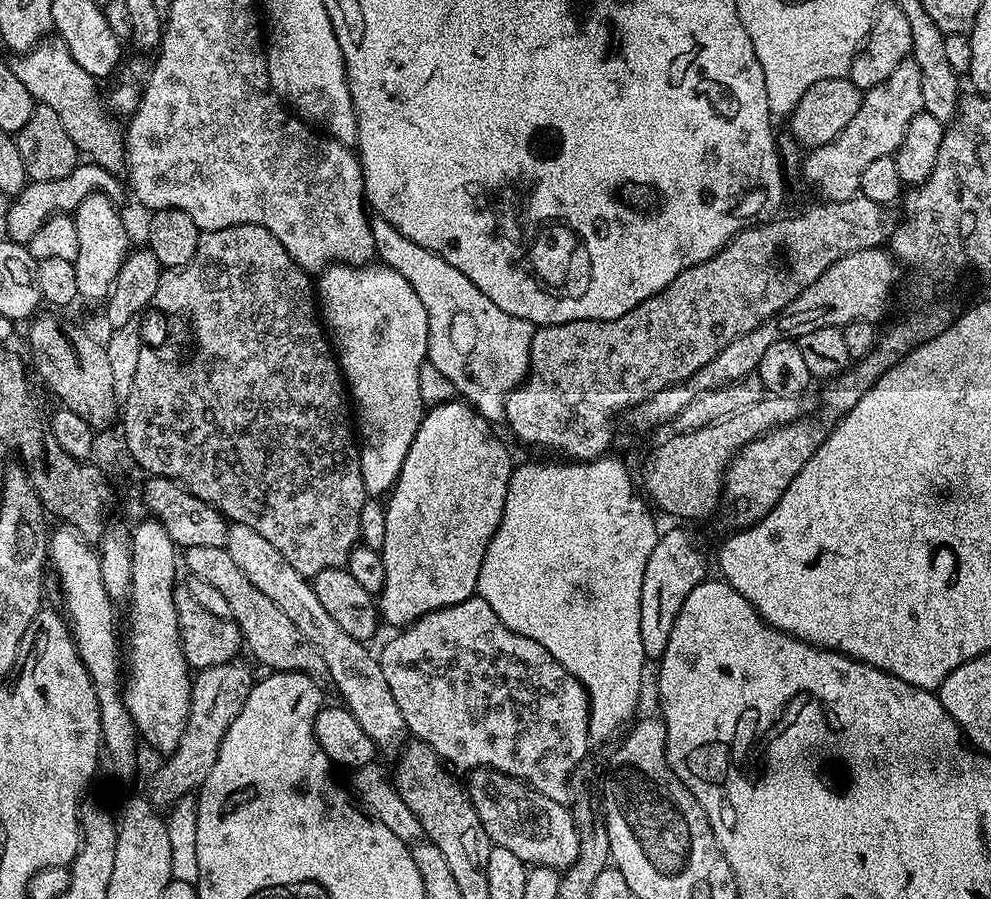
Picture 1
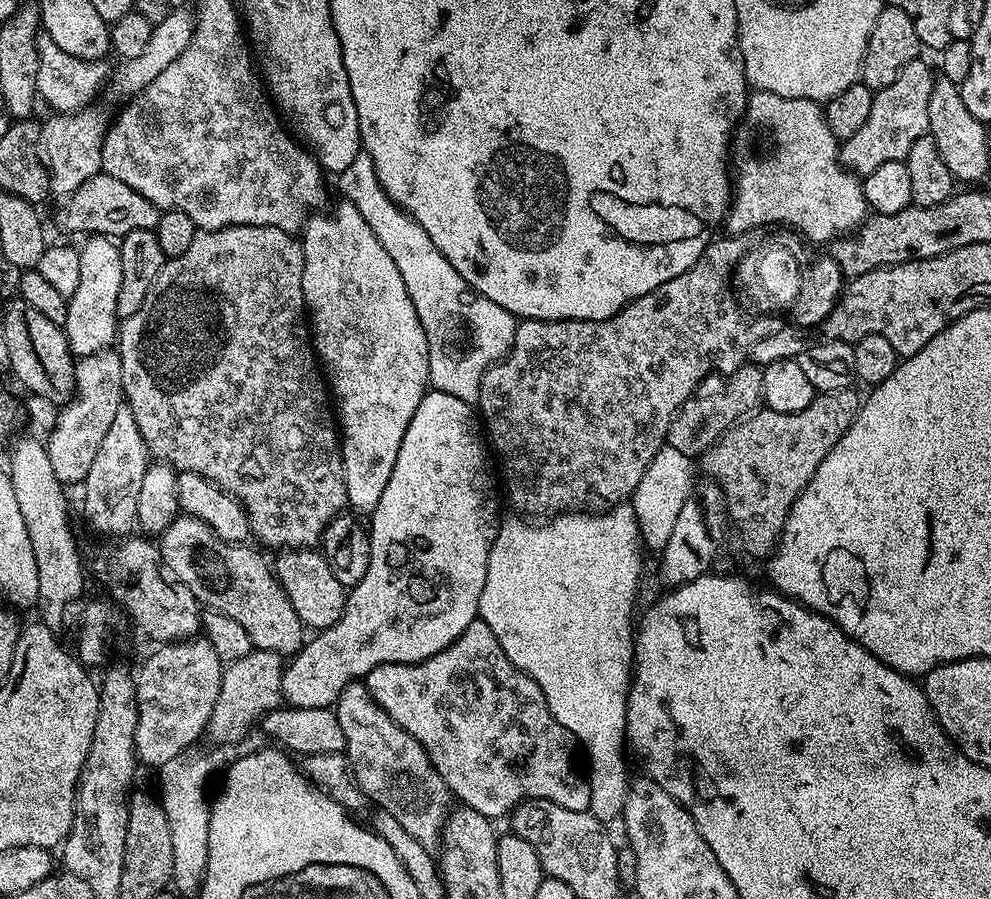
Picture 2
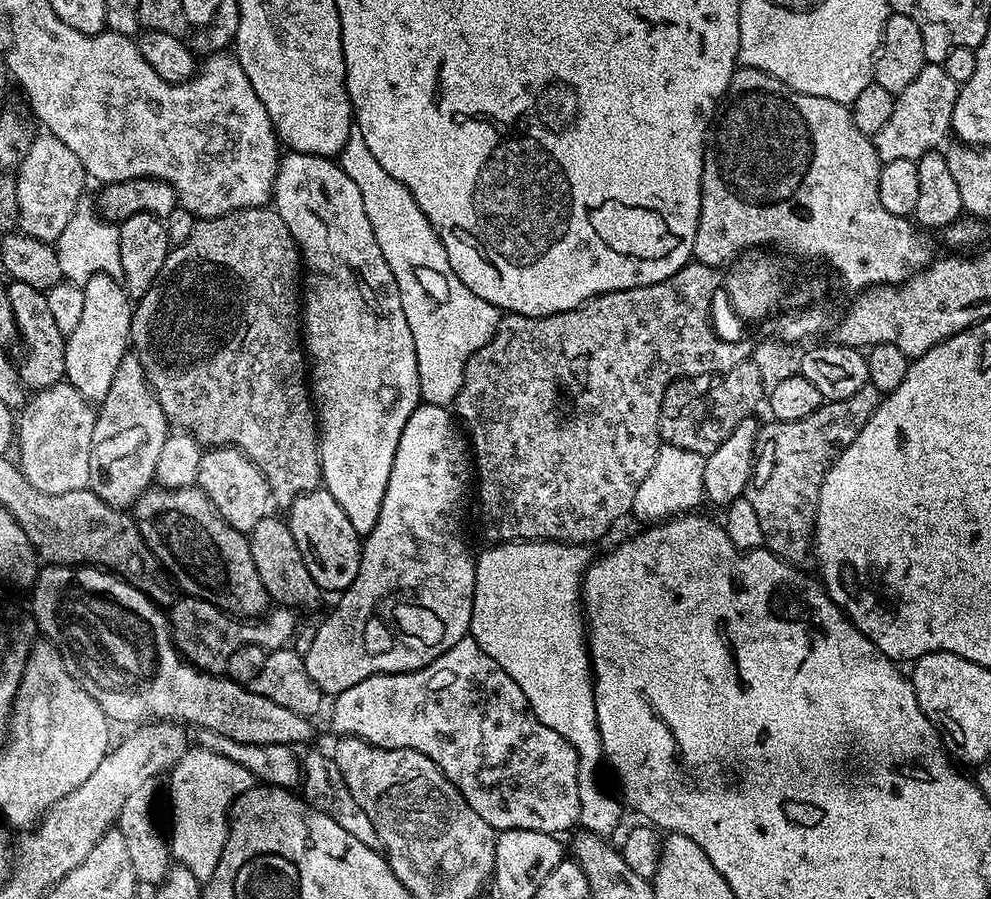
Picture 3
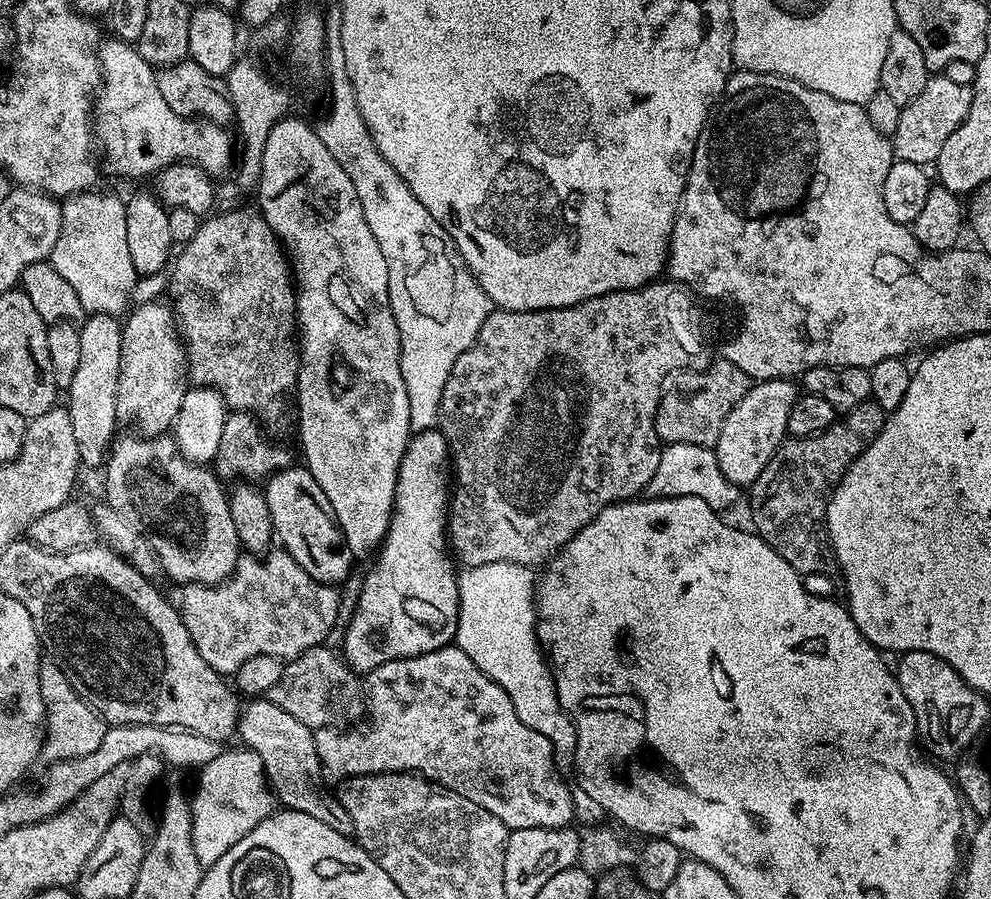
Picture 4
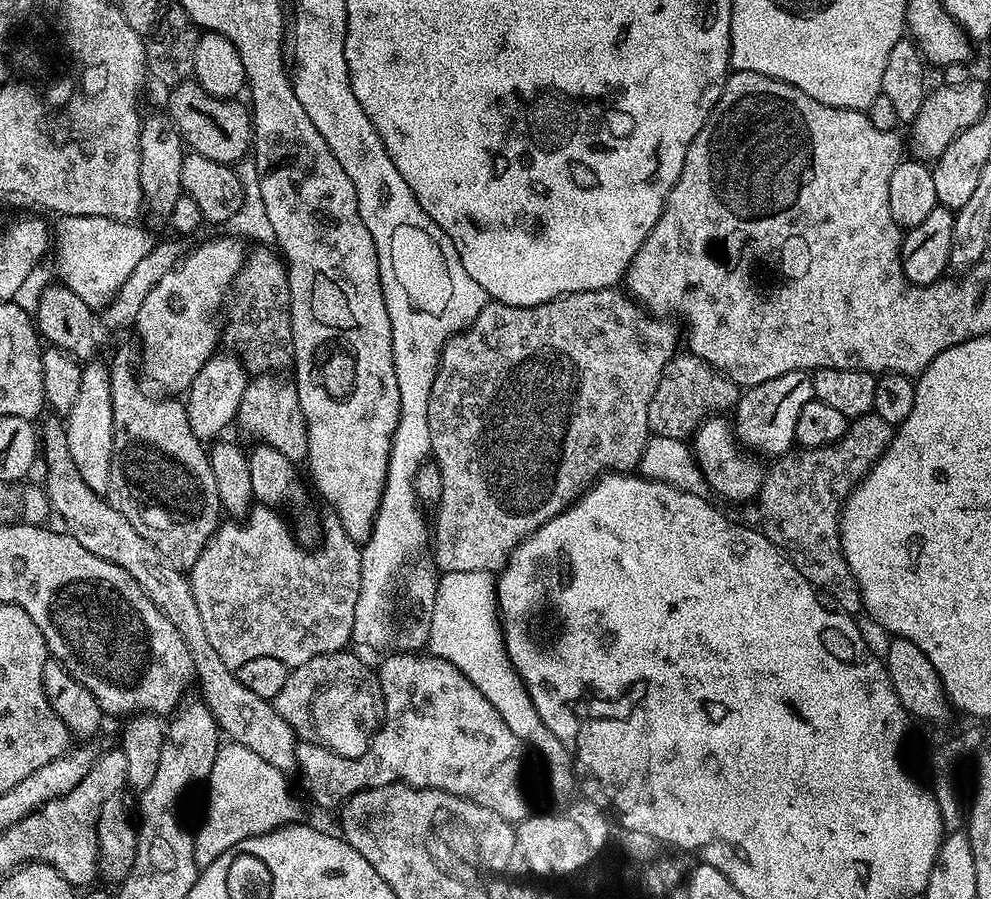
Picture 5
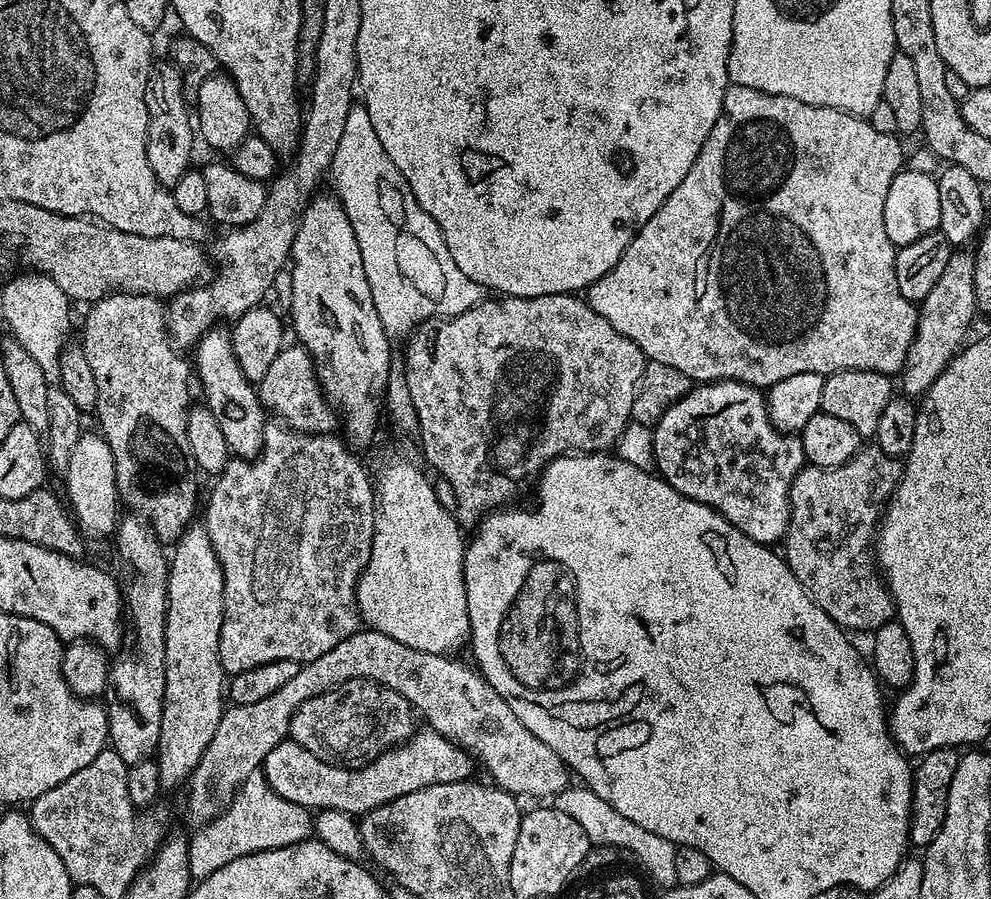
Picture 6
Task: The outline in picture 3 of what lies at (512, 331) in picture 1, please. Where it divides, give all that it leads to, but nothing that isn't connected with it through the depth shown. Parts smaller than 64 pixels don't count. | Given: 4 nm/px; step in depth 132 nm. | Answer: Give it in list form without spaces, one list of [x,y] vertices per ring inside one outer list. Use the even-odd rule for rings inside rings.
[[[353,130],[346,146],[341,150],[338,163],[342,170],[346,170],[358,186],[358,191],[362,194],[362,206],[366,206],[366,218],[370,218],[370,226],[374,226],[374,238],[378,238],[378,250],[382,250],[382,258],[390,266],[394,278],[398,282],[398,294],[402,298],[402,310],[406,310],[406,322],[410,322],[410,334],[414,334],[414,348],[418,354],[418,376],[420,378],[420,394],[423,403],[451,405],[456,396],[460,393],[460,388],[464,384],[464,371],[470,362],[470,358],[486,342],[490,342],[492,335],[496,333],[496,327],[502,319],[501,309],[495,308],[490,302],[478,298],[454,274],[454,266],[450,266],[450,258],[426,214],[414,202],[414,194],[398,182],[398,178],[390,178],[386,170],[374,158],[374,153],[366,146],[362,134]]]

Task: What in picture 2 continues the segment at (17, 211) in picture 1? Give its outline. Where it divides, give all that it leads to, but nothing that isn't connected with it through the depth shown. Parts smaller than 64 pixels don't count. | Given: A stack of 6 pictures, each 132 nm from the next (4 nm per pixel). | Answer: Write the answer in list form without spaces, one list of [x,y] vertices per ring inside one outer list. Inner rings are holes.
[[[103,170],[94,178],[82,182],[82,186],[78,186],[61,204],[64,205],[56,212],[56,224],[62,231],[84,232],[83,234],[109,238],[125,236],[130,234],[130,230],[153,230],[161,214],[161,209],[156,208],[154,202],[150,202],[150,198],[144,198],[142,194],[138,194],[138,190],[130,190],[130,186],[126,186],[126,182],[118,182],[118,178],[114,178]]]

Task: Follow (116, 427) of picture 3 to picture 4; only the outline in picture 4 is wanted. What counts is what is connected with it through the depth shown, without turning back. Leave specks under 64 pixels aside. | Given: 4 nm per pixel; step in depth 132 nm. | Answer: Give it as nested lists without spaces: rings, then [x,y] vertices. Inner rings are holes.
[[[157,299],[135,305],[120,330],[122,350],[116,410],[121,421],[133,420],[145,436],[163,436],[175,425],[186,391],[188,353],[176,330],[173,309],[162,303]]]

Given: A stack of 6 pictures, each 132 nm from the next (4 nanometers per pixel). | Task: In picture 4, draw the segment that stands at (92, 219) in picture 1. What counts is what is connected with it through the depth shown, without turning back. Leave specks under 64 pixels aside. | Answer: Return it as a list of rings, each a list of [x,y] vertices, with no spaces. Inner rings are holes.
[[[89,315],[79,325],[82,351],[78,370],[66,389],[66,407],[70,414],[70,423],[74,425],[74,442],[78,442],[80,463],[87,467],[88,464],[92,468],[99,464],[101,467],[105,463],[117,435],[116,395],[122,350],[121,327],[121,321],[115,315]]]

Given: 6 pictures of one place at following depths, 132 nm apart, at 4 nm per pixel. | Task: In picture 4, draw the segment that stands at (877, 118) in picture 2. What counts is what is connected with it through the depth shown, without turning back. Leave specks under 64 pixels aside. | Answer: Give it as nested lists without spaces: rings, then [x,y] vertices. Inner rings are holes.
[[[943,74],[929,75],[926,90],[900,109],[898,130],[894,130],[890,137],[895,159],[931,165],[938,158],[938,150],[942,150],[946,138],[950,138],[950,134],[962,126],[966,114],[970,114],[971,101],[972,86],[957,86]]]

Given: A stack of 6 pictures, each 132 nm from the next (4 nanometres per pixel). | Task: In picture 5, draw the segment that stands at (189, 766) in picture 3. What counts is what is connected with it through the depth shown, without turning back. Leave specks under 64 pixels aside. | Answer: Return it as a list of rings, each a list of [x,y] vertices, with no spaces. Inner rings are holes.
[[[221,743],[206,781],[208,809],[204,812],[204,821],[194,832],[194,862],[197,869],[210,866],[210,862],[226,854],[230,846],[238,846],[238,842],[246,842],[246,838],[303,821],[304,804],[288,789],[288,779],[285,773],[270,766],[270,762],[258,758],[254,750],[246,750],[246,746],[241,744]]]

